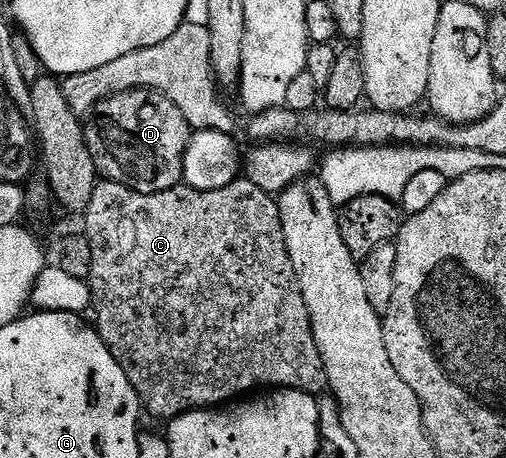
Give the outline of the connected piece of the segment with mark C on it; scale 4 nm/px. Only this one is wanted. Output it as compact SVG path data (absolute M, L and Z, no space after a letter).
M238 177L231 185L214 191L200 191L178 185L158 195L148 195L135 189L127 189L127 185L101 181L98 182L95 193L91 193L91 205L87 205L83 219L83 233L89 238L93 258L87 282L93 292L91 311L92 314L97 314L95 330L101 334L101 340L107 344L115 361L119 361L123 373L127 373L127 381L131 381L142 408L148 414L150 411L157 419L172 421L179 415L186 415L188 411L213 409L238 397L248 396L258 389L290 387L296 391L310 393L326 390L323 357L319 357L319 345L315 345L315 333L311 329L307 305L303 301L301 286L291 265L291 257L287 253L281 209L278 200L259 189L259 185L247 178Z

